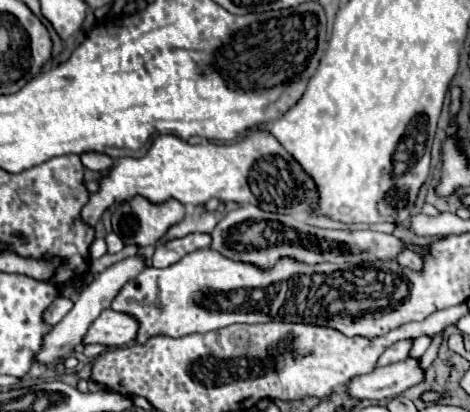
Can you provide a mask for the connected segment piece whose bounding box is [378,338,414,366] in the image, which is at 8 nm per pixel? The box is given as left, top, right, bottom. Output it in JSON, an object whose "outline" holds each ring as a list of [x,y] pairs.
{"outline":[[[406,338],[406,340],[400,340],[400,342],[392,344],[392,346],[390,346],[390,348],[386,348],[386,352],[380,356],[378,366],[388,366],[388,364],[392,364],[392,362],[404,360],[404,358],[410,354],[412,344],[414,344],[414,340],[412,340],[412,338]]]}

